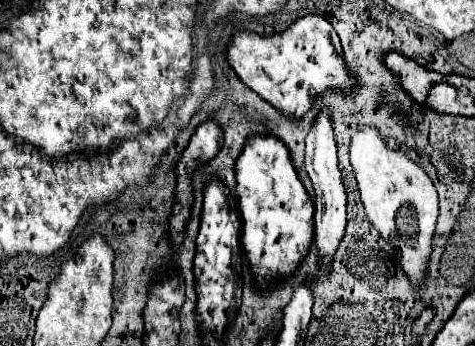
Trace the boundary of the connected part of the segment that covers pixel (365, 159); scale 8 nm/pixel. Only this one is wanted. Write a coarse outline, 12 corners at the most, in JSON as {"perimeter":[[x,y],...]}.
{"perimeter":[[372,128],[350,164],[368,222],[418,290],[438,218],[432,180]]}

